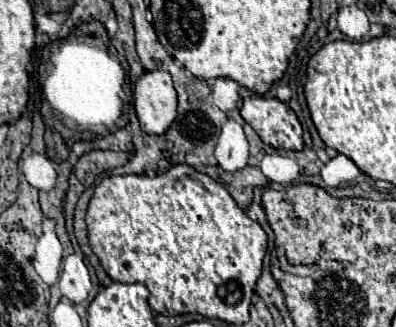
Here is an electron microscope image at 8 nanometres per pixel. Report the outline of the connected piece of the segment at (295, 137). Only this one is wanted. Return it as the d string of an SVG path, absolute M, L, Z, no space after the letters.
M249 96L241 108L243 120L259 138L277 150L303 150L303 130L295 112L277 98Z

